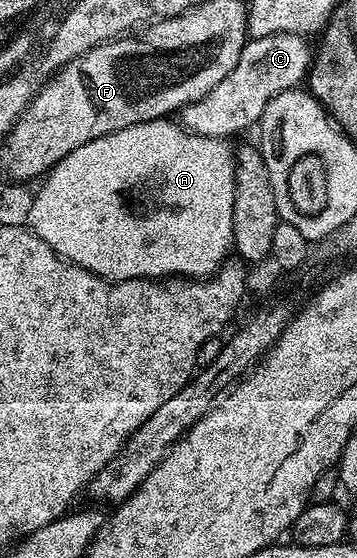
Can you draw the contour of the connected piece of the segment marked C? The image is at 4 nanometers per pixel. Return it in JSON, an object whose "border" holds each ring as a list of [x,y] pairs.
{"border":[[[278,33],[265,37],[251,37],[229,75],[213,87],[199,101],[178,110],[177,121],[189,133],[202,137],[231,139],[242,129],[258,126],[265,107],[281,91],[289,91],[304,84],[311,67],[313,45],[302,33]]]}

